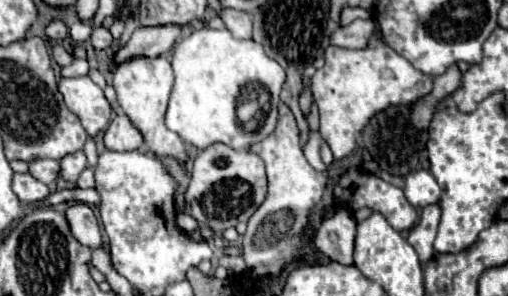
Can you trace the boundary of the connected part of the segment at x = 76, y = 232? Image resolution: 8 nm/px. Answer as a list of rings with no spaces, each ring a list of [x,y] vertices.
[[[83,203],[71,205],[65,211],[65,215],[67,215],[69,227],[73,229],[73,237],[77,237],[77,241],[81,241],[81,245],[87,245],[89,249],[97,249],[103,245],[101,227],[89,205],[83,205]]]

